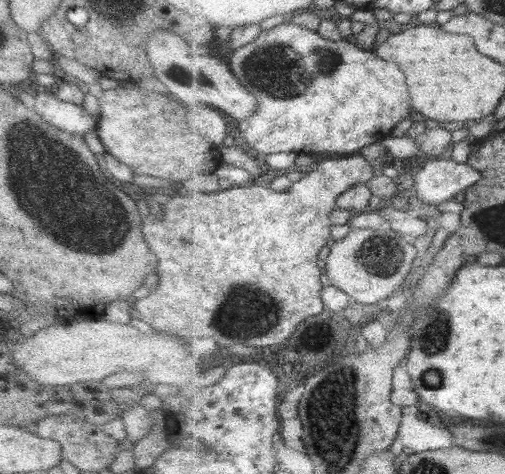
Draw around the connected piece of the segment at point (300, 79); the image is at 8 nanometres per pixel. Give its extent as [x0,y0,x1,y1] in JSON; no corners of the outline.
[228,20,412,157]

